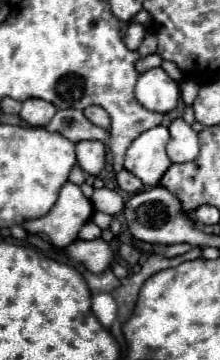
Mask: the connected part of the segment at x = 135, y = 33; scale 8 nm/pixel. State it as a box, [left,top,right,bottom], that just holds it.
[125,22,145,50]

